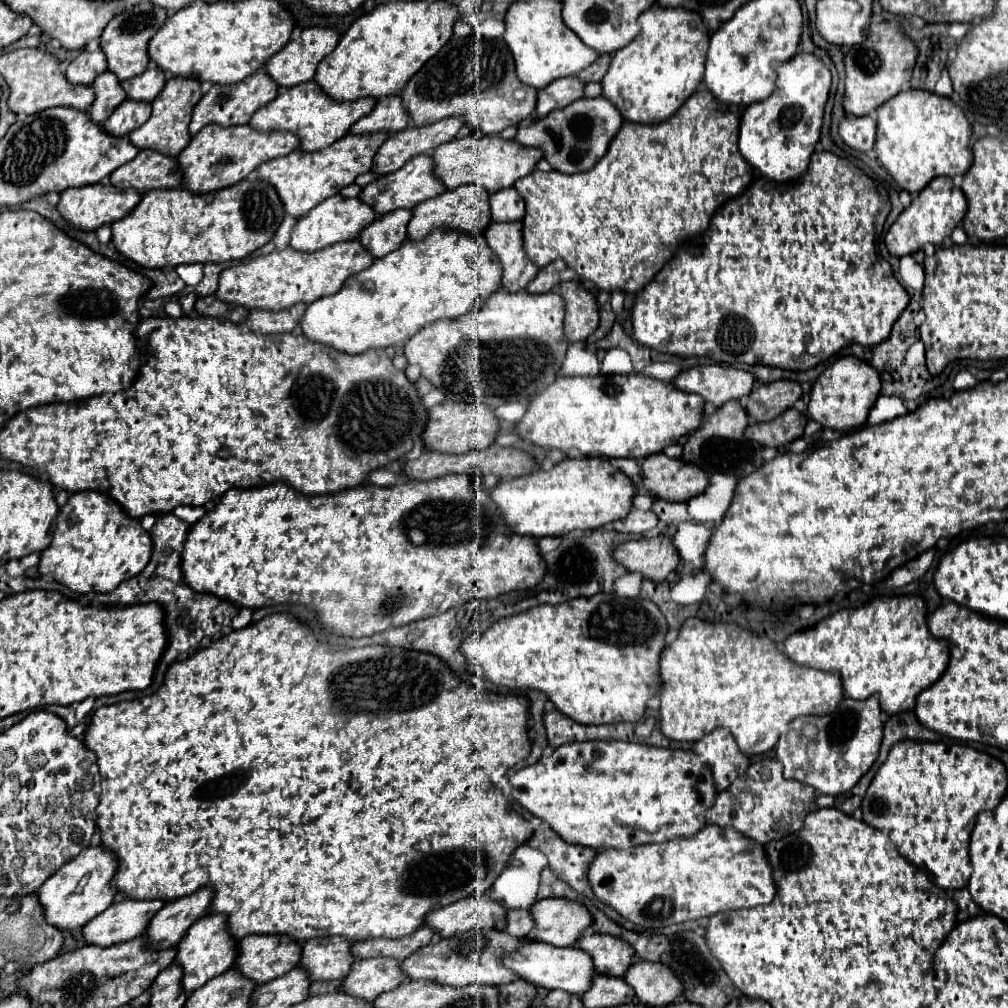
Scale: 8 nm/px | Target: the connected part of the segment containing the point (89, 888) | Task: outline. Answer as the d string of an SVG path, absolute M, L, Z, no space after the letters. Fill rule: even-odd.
M101 844L85 848L75 860L63 864L63 868L59 868L53 876L49 876L45 884L39 888L39 900L43 902L47 922L61 930L73 930L85 926L97 914L107 910L113 904L113 898L117 894L117 890L111 886L111 880L117 874L117 866L119 866L119 858L113 852L105 850ZM87 874L91 874L89 884L85 886L83 894L75 894L77 884Z

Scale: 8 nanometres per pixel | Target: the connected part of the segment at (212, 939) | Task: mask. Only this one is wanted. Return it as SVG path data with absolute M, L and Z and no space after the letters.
M207 914L203 918L199 918L191 928L189 934L179 942L179 952L177 952L177 964L183 966L183 988L187 992L197 990L199 986L203 986L207 980L227 972L235 958L237 958L237 940L231 936L229 928L227 928L227 916L223 914Z

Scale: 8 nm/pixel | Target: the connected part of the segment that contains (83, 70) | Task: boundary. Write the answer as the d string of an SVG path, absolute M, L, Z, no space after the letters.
M101 48L95 52L83 50L69 66L67 66L67 80L71 84L91 84L99 74L107 70L107 58Z

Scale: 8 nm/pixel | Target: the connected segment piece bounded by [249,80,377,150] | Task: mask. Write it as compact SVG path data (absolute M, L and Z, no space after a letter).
M309 80L309 82L297 84L295 88L281 90L275 100L261 106L253 114L249 124L261 132L265 132L265 130L289 130L289 132L299 136L301 150L321 150L321 148L327 148L329 144L333 144L335 140L347 136L349 128L361 116L365 116L373 110L375 102L377 100L371 100L371 98L359 98L353 102L339 102L339 100L333 100L331 96L327 96L319 88L319 84Z

